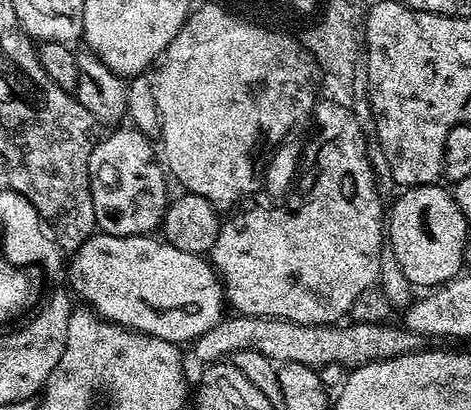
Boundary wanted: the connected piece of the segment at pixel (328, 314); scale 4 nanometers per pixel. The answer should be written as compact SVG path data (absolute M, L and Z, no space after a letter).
M316 100L313 110L315 117L315 135L317 140L311 148L305 151L305 161L308 161L316 169L315 178L307 189L307 194L296 203L292 209L251 209L244 217L235 217L232 221L224 220L219 227L217 243L213 243L209 260L219 274L219 280L223 282L226 300L236 314L244 317L276 317L302 325L334 325L342 322L348 316L353 307L353 299L361 295L361 291L372 288L379 281L379 264L381 255L385 251L385 201L376 185L374 172L371 170L370 161L367 158L368 139L357 123L354 113L350 108L341 103L329 100Z

